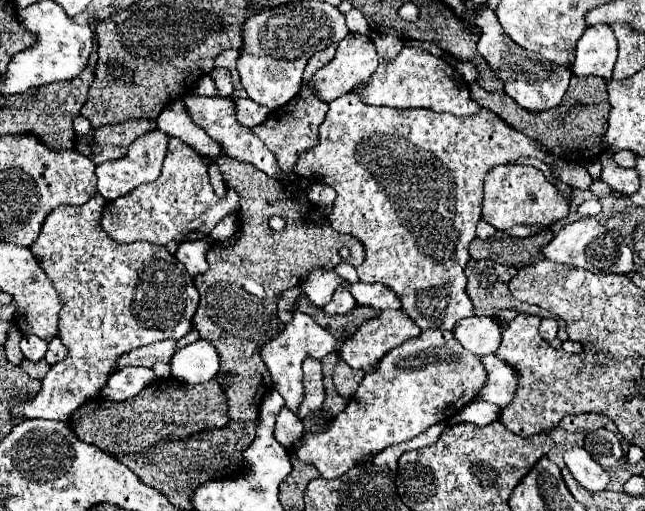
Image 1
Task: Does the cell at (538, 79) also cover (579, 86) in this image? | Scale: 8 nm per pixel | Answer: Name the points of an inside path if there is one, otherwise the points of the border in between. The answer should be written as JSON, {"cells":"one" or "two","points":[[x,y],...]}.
{"cells":"two","points":[[506,94],[514,99],[520,107],[524,107],[528,111],[549,111],[562,104],[562,99],[568,90],[573,74]]}

